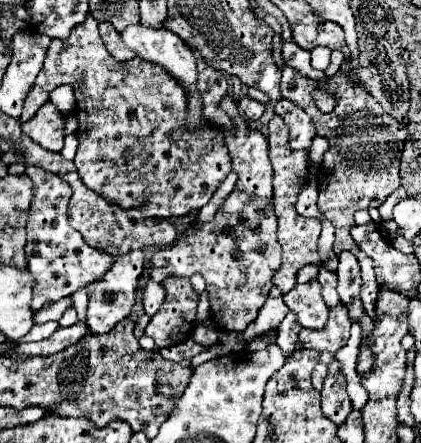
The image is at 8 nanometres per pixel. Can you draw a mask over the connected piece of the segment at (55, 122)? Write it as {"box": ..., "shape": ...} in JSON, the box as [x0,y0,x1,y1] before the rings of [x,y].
{"box":[22,100,66,152],"shape":[[[48,100],[32,120],[22,124],[22,130],[46,150],[60,152],[64,146],[64,136],[66,136],[64,124],[66,124],[64,114]]]}

